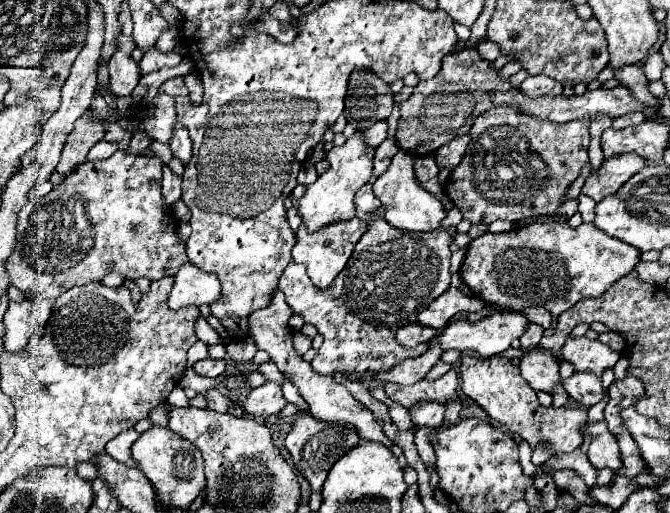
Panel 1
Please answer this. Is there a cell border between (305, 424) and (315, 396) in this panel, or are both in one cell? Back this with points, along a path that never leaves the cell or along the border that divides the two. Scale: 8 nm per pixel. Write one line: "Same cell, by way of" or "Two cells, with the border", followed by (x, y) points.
Two cells, with the border (285, 377), (292, 381), (293, 386), (298, 388), (298, 393), (304, 398), (310, 413), (316, 419), (335, 423), (348, 422), (356, 426), (362, 439)

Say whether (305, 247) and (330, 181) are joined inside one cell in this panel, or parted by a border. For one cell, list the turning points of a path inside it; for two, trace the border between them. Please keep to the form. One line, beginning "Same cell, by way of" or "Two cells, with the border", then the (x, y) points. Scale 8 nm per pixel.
Two cells, with the border (302, 224), (305, 225), (305, 228), (310, 233), (317, 233), (320, 232), (320, 229), (327, 228), (327, 226), (352, 220), (355, 216)

